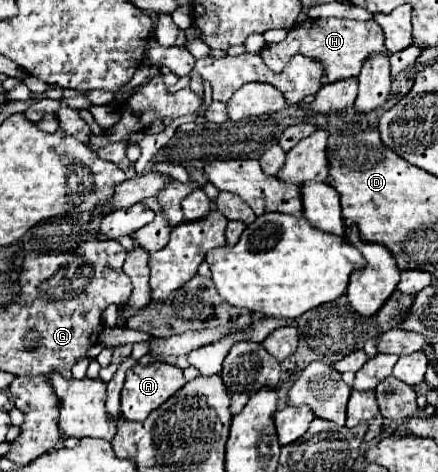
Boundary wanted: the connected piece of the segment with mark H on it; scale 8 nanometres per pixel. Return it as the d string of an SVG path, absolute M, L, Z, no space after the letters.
M307 18L303 24L291 28L283 42L265 46L261 50L261 54L265 58L265 64L273 72L281 72L293 54L305 54L309 58L315 58L325 68L325 74L323 74L325 84L331 84L337 80L347 80L347 78L357 78L365 58L369 58L373 54L389 56L389 52L385 50L385 44L383 44L381 28L377 26L377 22L373 22L373 20L355 22L355 20L343 20L343 18L327 18L327 20Z

